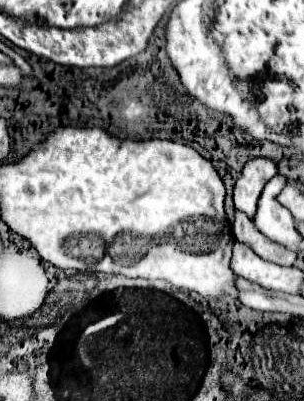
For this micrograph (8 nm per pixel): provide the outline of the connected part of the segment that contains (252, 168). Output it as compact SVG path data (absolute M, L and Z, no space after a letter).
M251 158L245 164L245 168L243 168L243 172L235 184L235 192L233 192L235 208L249 214L249 218L253 218L261 190L275 174L277 174L277 162L275 160Z

